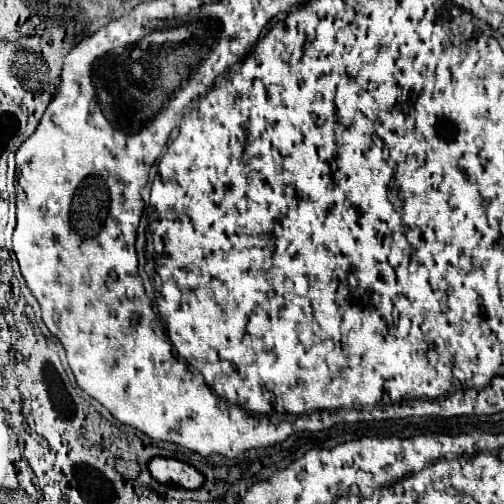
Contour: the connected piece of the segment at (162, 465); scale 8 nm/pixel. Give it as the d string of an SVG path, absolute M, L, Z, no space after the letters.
M154 457L148 463L148 469L158 483L180 487L180 489L198 489L204 483L204 475L200 471L178 459Z

